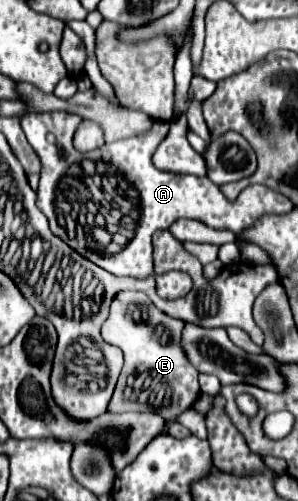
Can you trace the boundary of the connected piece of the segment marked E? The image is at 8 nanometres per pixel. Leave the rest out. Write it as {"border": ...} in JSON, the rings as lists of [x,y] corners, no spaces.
{"border":[[[122,291],[114,297],[110,317],[102,325],[104,341],[124,351],[124,369],[110,401],[110,411],[158,411],[170,423],[170,435],[180,439],[188,437],[190,431],[176,423],[176,419],[200,395],[198,369],[182,353],[182,327],[184,321],[168,317],[148,303],[142,293],[134,291]]]}

